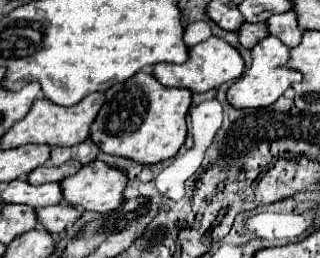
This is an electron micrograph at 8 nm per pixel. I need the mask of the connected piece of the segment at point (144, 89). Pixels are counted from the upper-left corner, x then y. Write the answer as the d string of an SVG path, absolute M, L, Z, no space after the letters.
M137 73L125 83L105 91L105 103L91 123L91 141L107 155L125 157L141 165L155 165L177 155L187 137L185 115L191 107L191 91L167 89L151 73Z

